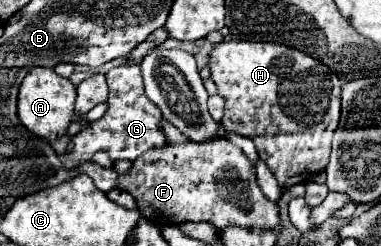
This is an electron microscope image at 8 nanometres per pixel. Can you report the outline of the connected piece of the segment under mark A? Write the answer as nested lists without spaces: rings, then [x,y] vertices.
[[[34,67],[28,71],[20,85],[20,95],[18,95],[18,117],[20,123],[28,129],[34,131],[34,135],[46,139],[52,143],[54,139],[62,137],[72,123],[74,115],[74,101],[76,101],[76,87],[70,83],[70,79],[64,79],[54,73],[54,69],[44,69],[44,67]]]

